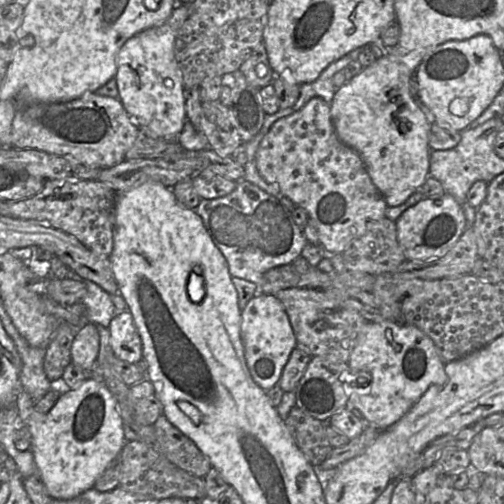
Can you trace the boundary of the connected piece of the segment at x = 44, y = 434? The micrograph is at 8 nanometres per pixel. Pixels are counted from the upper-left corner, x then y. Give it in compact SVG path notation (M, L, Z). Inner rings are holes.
M91 377L76 388L63 392L47 413L35 412L35 401L22 389L15 405L18 415L31 435L37 476L53 499L68 500L94 488L94 484L108 465L119 455L126 442L123 420L117 402L104 382Z

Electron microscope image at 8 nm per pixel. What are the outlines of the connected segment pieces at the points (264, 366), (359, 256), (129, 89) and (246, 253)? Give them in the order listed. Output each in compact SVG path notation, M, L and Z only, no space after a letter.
M259 290L247 303L241 311L241 338L245 361L253 380L265 391L278 385L297 340L285 307L275 295Z
M384 217L369 221L365 233L342 253L347 271L373 275L393 272L406 258L397 239L396 222Z
M191 3L177 4L168 20L128 39L116 56L115 80L119 97L130 117L157 137L175 141L182 132L186 118L183 77L174 53L176 35L191 14Z
M246 180L238 181L236 188L224 197L201 199L195 211L225 257L231 276L257 285L268 270L291 265L308 243L286 206Z

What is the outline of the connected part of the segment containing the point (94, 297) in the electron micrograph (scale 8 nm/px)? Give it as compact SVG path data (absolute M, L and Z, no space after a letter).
M68 269L66 279L82 281L86 286L86 294L81 301L85 311L84 321L108 328L110 321L117 313L111 296L100 286L80 277L71 269Z

